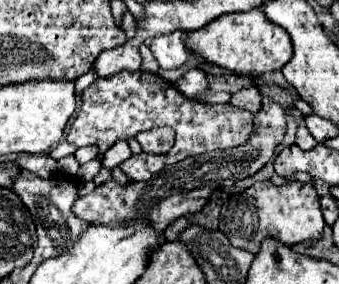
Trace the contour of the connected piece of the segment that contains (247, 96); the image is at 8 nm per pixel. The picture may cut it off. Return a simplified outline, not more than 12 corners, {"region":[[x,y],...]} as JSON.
{"region":[[258,88],[234,94],[230,104],[254,114],[262,106]]}

